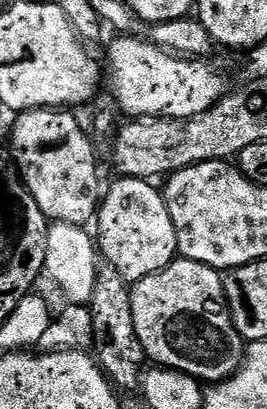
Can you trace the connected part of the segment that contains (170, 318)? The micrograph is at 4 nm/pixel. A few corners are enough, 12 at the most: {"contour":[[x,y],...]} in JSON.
{"contour":[[219,269],[133,281],[155,365],[227,381],[246,359]]}

